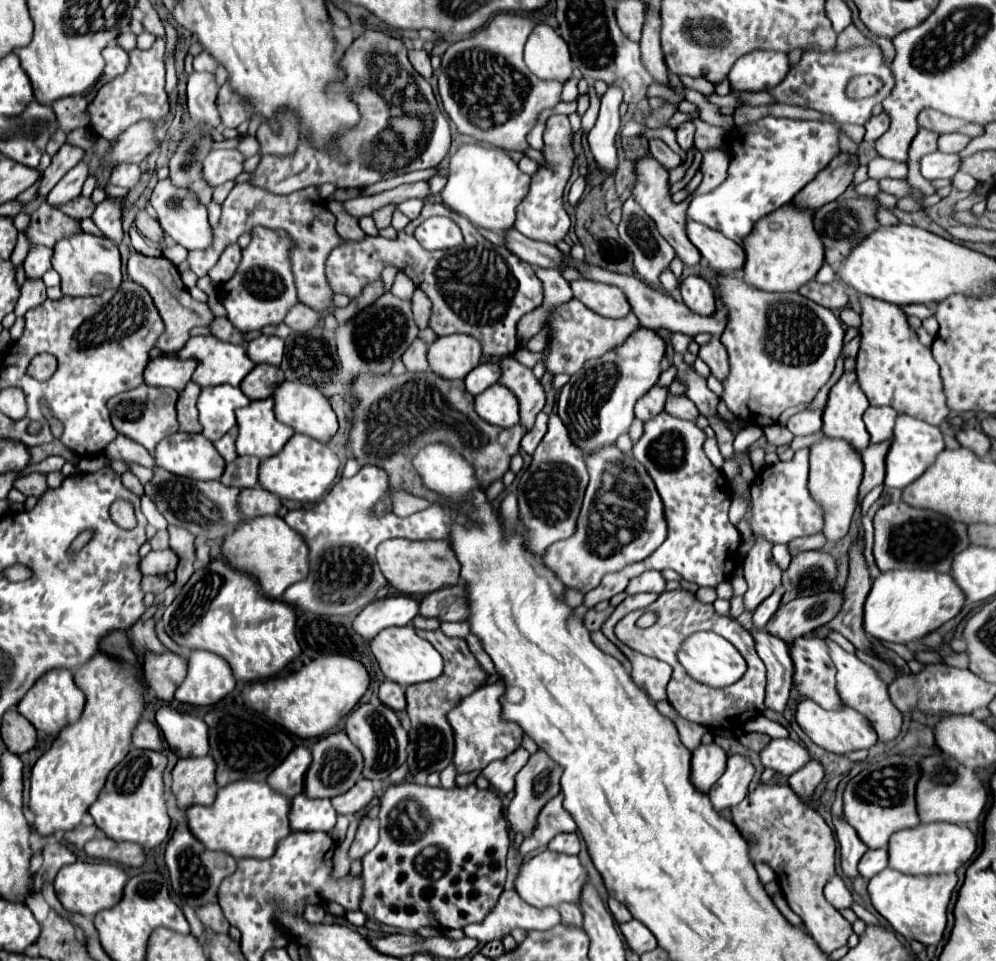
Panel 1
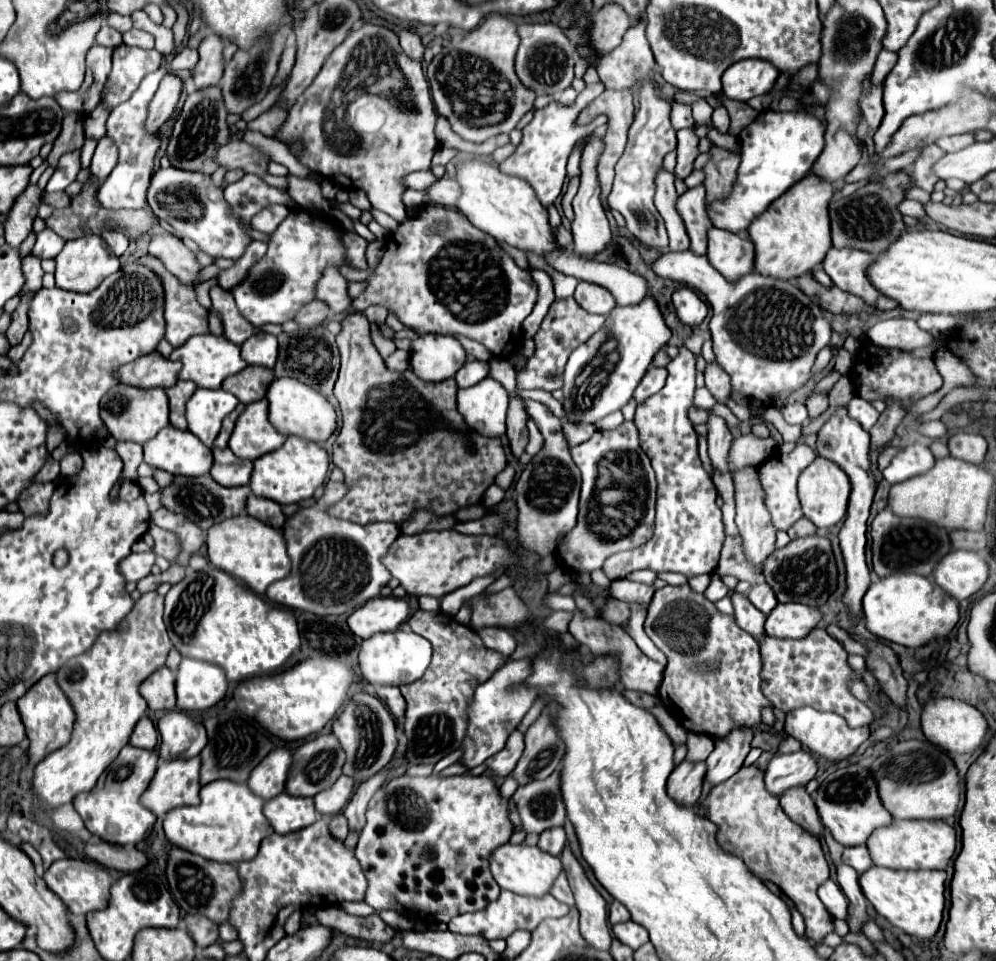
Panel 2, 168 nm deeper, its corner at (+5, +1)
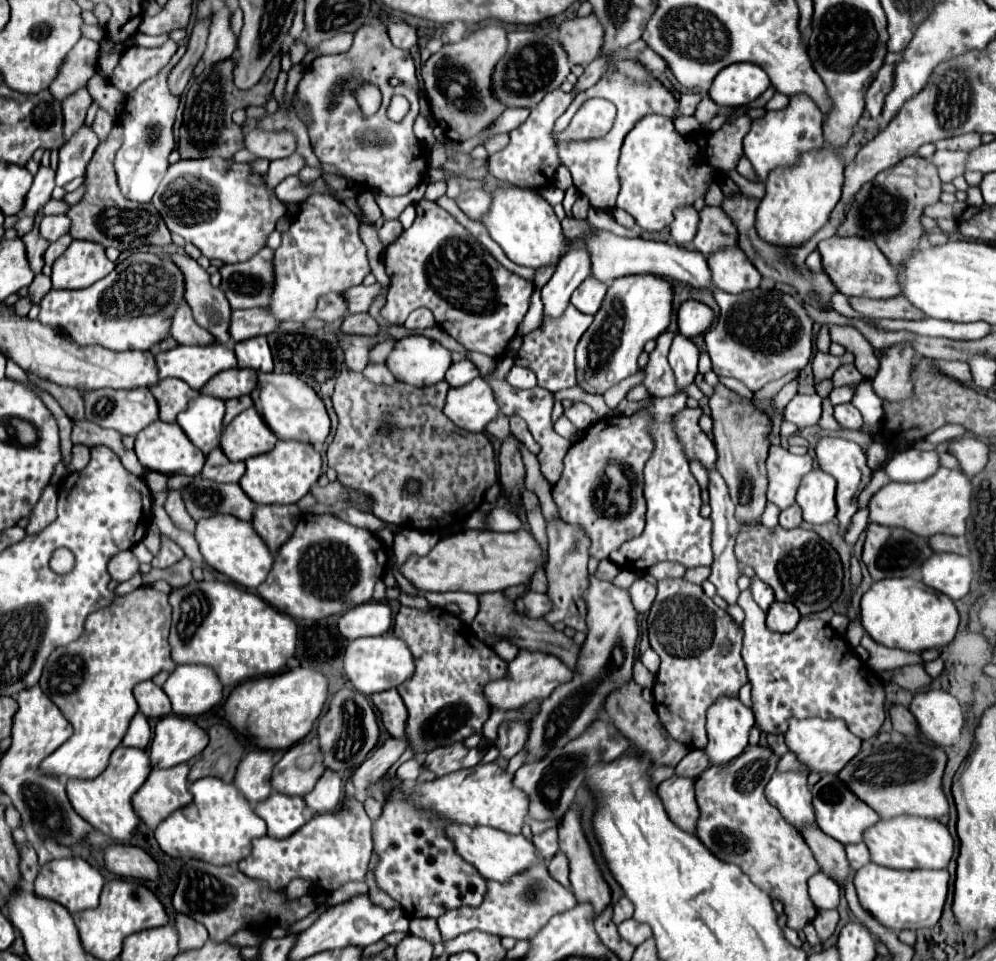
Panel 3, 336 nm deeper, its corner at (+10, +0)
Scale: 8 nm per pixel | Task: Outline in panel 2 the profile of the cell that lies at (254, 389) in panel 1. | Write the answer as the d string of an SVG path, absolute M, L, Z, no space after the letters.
M248 365L238 375L232 375L230 379L224 379L222 389L230 391L240 399L240 403L248 405L252 401L258 401L266 395L270 383L274 381L274 371L260 365Z

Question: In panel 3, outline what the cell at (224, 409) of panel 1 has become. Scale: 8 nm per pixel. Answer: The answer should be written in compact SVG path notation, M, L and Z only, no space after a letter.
M199 394L189 402L189 408L177 416L177 424L185 430L189 440L203 452L209 454L219 446L223 432L225 402L213 396Z

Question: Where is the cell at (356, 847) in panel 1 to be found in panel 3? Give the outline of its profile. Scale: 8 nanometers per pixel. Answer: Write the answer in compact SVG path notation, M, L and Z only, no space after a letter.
M387 738L383 744L379 744L377 748L373 748L375 752L371 752L367 756L367 760L355 770L353 774L353 784L355 788L367 788L367 784L371 780L377 780L379 776L383 776L399 758L401 754L409 748L409 740L397 740L397 738Z

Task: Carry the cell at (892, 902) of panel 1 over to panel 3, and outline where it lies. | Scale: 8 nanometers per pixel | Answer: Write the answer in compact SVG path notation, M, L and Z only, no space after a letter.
M867 864L855 872L853 884L861 906L893 932L931 928L939 922L949 890L947 870L891 870L879 864Z

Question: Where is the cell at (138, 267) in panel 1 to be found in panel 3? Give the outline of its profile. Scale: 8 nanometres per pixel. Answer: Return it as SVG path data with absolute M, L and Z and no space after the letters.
M187 302L179 304L179 308L173 316L171 336L179 344L211 344L211 342L215 342L215 336L193 320L193 314L191 314L191 308Z

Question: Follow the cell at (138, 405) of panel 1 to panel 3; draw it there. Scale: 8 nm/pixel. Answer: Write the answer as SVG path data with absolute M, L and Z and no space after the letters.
M99 388L83 394L85 402L85 418L101 428L113 428L123 436L137 436L145 426L159 418L157 400L149 392L149 388L133 388L133 390L113 390L113 388Z

